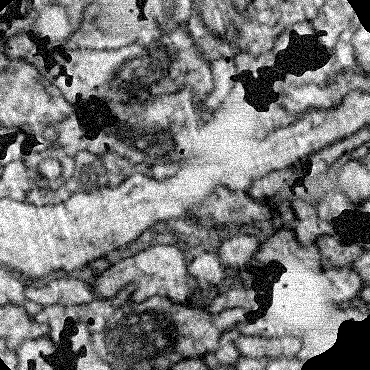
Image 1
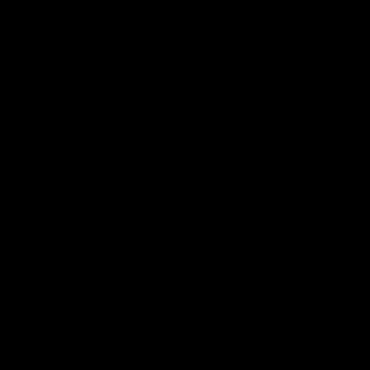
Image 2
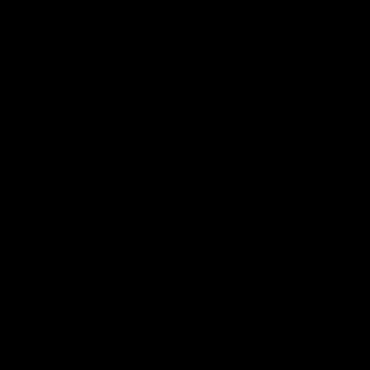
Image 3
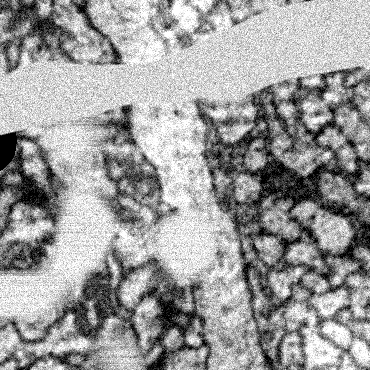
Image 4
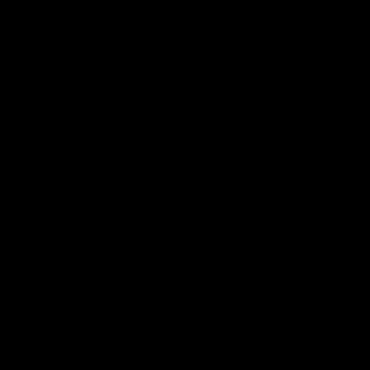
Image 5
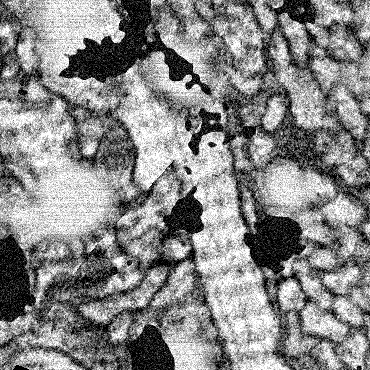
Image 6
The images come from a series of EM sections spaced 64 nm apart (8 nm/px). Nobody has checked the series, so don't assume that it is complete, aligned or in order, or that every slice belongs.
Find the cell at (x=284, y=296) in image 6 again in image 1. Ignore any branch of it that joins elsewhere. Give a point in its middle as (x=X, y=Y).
(x=356, y=182)

